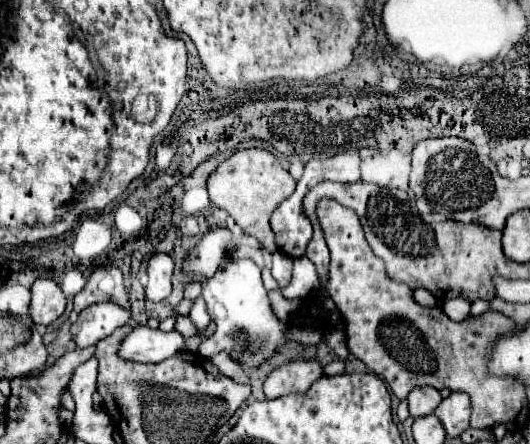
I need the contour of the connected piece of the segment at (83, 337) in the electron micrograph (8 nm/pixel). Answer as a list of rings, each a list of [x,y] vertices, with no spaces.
[[[109,302],[93,304],[79,314],[79,320],[71,326],[71,334],[77,348],[87,348],[113,334],[113,330],[123,326],[123,322],[129,322],[129,318],[131,312],[121,306]]]

